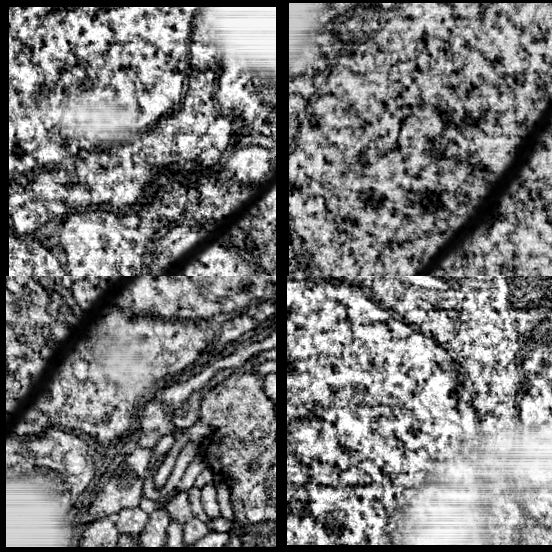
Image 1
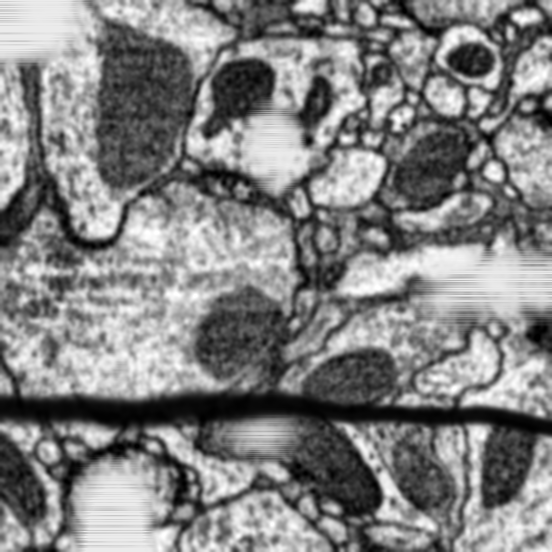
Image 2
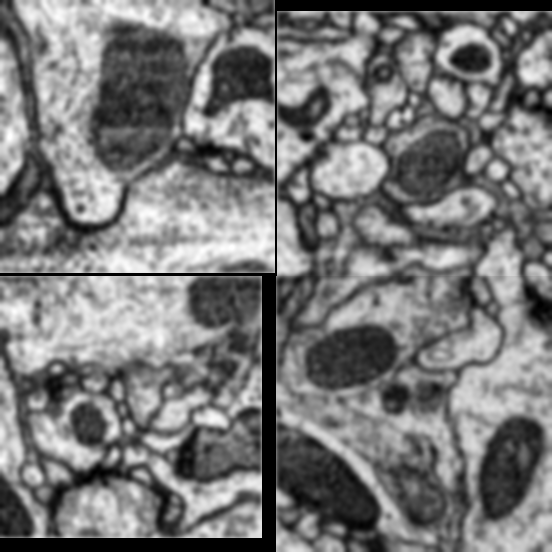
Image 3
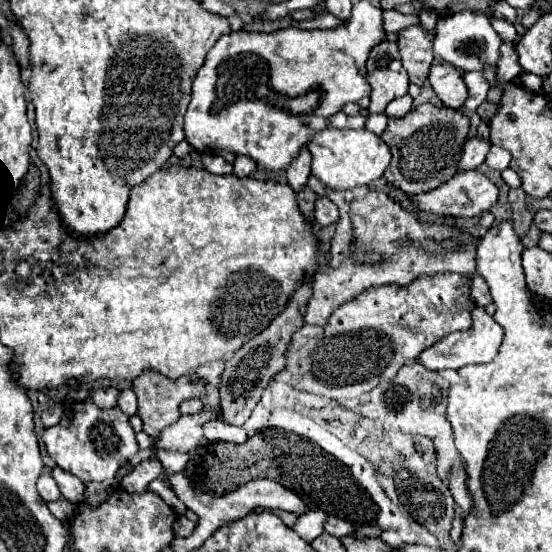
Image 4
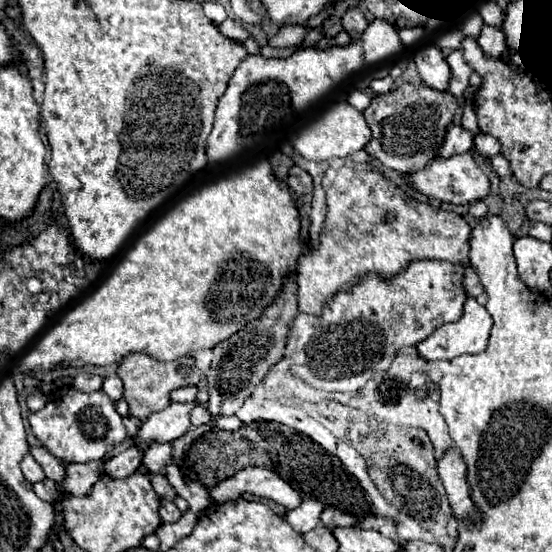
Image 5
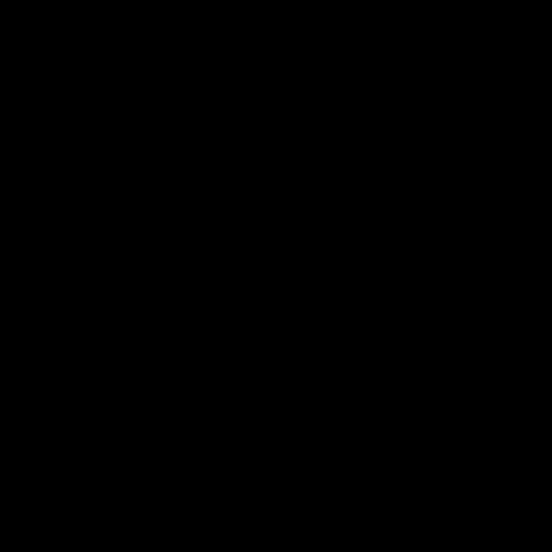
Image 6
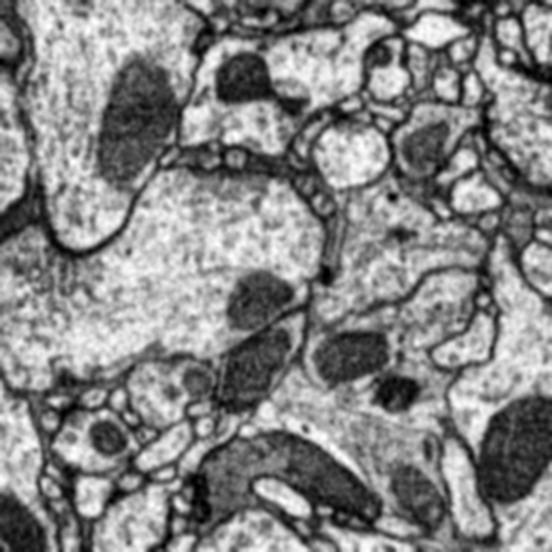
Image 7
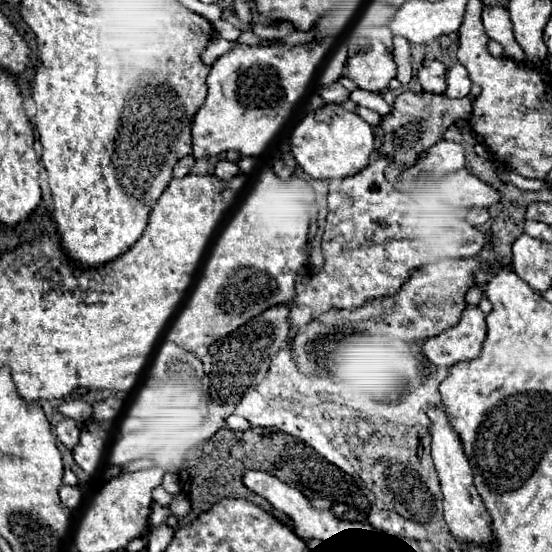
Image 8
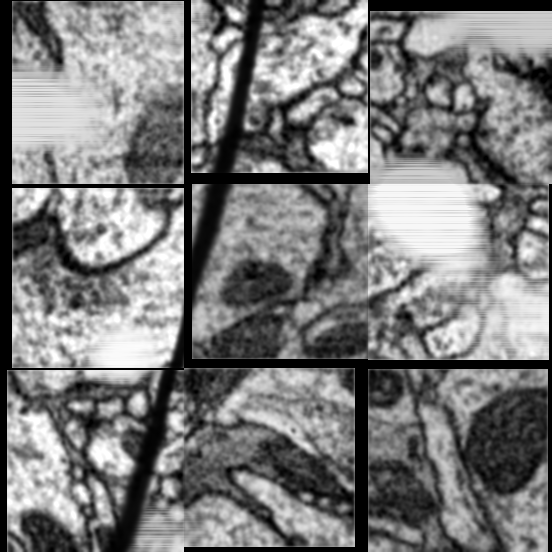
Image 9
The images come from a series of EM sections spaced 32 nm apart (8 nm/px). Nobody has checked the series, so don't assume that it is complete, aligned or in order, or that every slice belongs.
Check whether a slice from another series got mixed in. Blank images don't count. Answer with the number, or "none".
1

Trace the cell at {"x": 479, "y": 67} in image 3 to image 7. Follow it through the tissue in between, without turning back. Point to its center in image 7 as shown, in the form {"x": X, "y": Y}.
{"x": 461, "y": 51}

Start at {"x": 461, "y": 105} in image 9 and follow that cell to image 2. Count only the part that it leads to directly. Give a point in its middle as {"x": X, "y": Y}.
{"x": 480, "y": 102}

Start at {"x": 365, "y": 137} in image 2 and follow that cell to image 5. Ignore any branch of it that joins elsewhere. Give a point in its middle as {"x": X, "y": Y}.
{"x": 361, "y": 101}

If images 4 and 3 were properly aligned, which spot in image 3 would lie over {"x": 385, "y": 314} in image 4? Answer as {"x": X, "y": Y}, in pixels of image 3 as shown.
{"x": 384, "y": 313}

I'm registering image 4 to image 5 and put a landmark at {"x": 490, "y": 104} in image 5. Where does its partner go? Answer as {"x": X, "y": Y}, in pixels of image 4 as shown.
{"x": 503, "y": 119}

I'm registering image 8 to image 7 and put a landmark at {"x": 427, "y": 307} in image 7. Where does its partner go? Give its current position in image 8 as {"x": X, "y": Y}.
{"x": 415, "y": 301}

